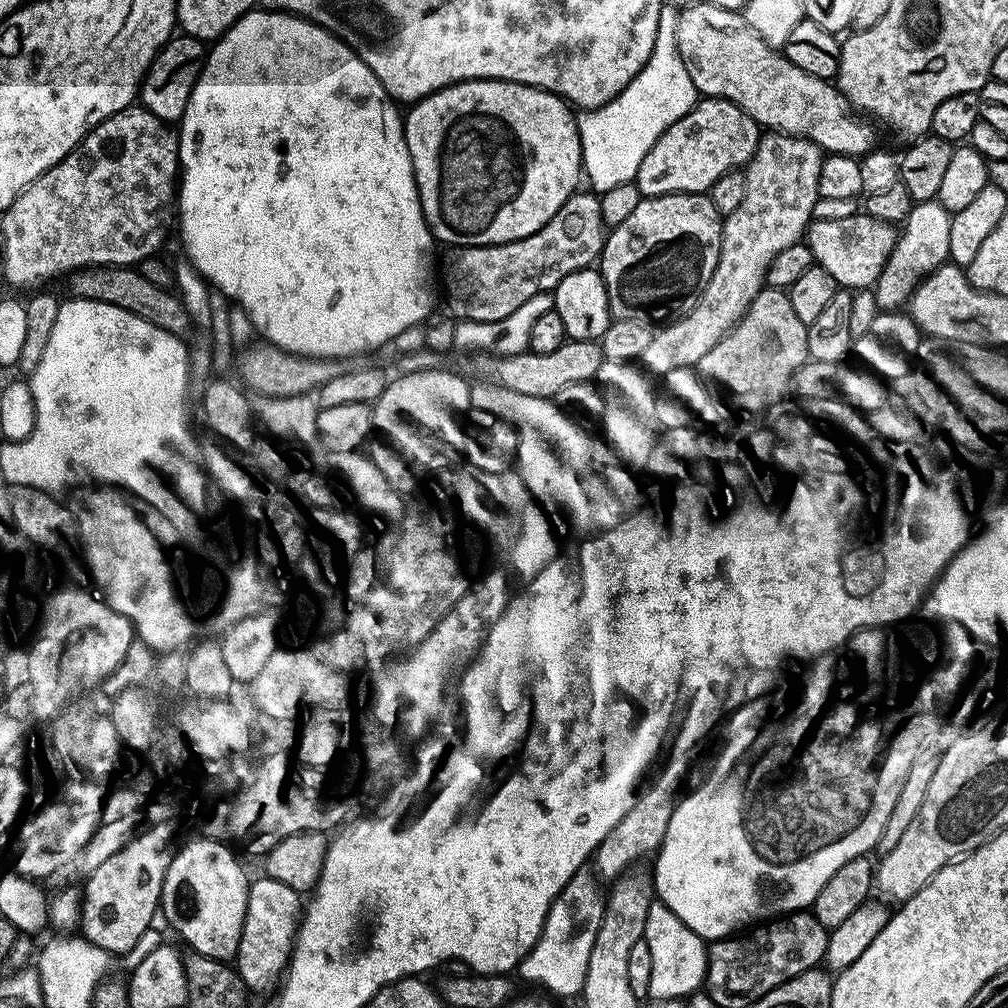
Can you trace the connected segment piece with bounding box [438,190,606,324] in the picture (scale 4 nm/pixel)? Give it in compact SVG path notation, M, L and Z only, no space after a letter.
M580 190L560 207L558 214L554 214L554 218L550 218L550 222L542 226L542 230L530 234L524 240L515 240L509 244L449 247L448 253L438 260L438 276L439 279L440 276L444 279L444 296L448 299L447 311L460 322L469 320L479 324L498 322L514 314L514 310L518 310L522 302L530 302L534 294L555 290L558 282L566 278L566 274L595 265L600 259L600 251L604 249L605 239L606 229L600 214L599 199Z

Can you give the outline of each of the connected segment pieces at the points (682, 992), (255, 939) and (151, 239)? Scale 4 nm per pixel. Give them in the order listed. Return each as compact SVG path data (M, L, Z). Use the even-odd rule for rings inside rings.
M652 903L650 910L646 910L646 930L643 940L646 942L646 946L650 946L650 959L654 966L650 969L650 990L648 991L651 999L680 1000L690 996L693 992L701 991L708 971L706 944L697 932L690 930L690 926L686 926L686 922L682 922L682 918L678 918L678 914L671 912L665 904Z
M253 879L248 885L248 905L238 953L238 971L252 994L268 992L276 983L281 983L293 959L293 949L297 946L297 933L302 921L301 893L277 880L263 879Z
M129 106L115 112L113 116L103 117L97 126L89 127L88 132L79 145L73 148L69 156L62 157L50 170L46 170L34 182L17 194L16 200L3 213L4 220L4 276L12 284L36 284L39 280L48 280L59 272L71 273L78 268L87 266L103 266L115 264L117 266L134 266L148 256L157 255L161 250L160 243L168 236L168 227L174 224L174 209L178 204L178 173L180 172L180 145L175 131L162 118L153 114L149 108L143 106Z

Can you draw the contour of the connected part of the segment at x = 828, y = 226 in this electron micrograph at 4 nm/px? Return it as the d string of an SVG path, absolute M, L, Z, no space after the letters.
M867 214L841 220L817 220L806 233L812 259L830 273L837 285L848 290L868 290L875 285L896 245L898 232L893 225Z

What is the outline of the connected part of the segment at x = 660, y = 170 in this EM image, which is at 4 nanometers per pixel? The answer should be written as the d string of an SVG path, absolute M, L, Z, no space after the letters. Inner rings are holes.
M700 98L692 109L677 115L650 146L634 183L641 197L671 192L707 193L722 174L747 165L762 135L761 125L730 100Z

